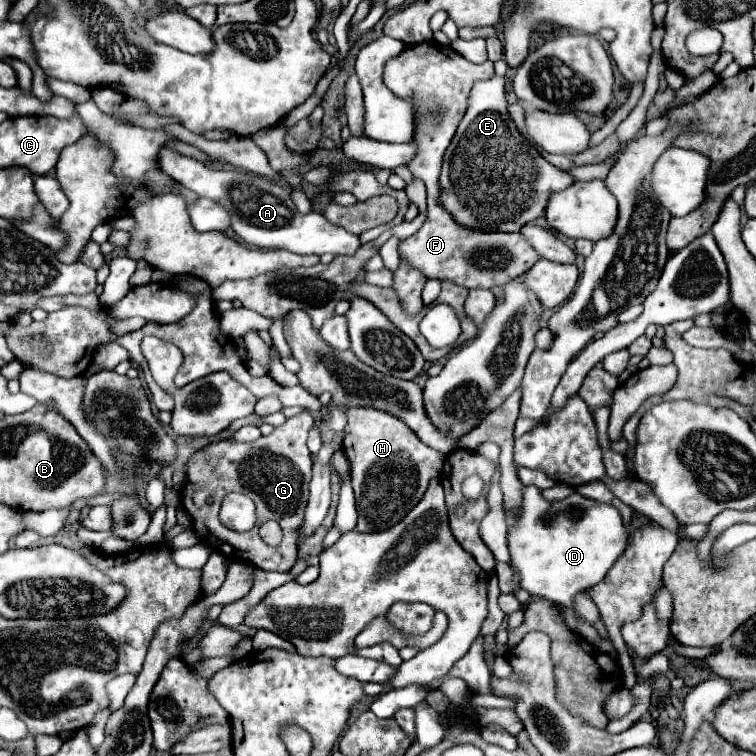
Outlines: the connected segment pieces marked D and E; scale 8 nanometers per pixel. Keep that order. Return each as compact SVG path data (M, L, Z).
M524 486L520 510L516 514L514 526L510 526L508 534L506 534L508 550L510 550L510 566L520 576L520 588L530 592L530 596L546 598L554 604L562 604L562 606L574 610L574 596L582 590L590 590L606 576L606 572L614 564L616 556L620 556L620 552L624 552L624 548L628 544L628 534L630 532L626 532L626 528L622 524L622 516L614 506L588 500L588 498L580 496L578 492L574 492L572 496L564 498L564 500L552 502L550 510L548 510L548 522L546 522L546 500L542 496L530 498L530 486Z
M502 76L476 82L470 92L468 110L444 154L442 172L440 172L440 204L454 216L458 224L466 228L482 230L484 226L484 232L518 232L524 224L544 214L544 204L548 202L548 196L552 192L560 192L574 182L570 174L548 164L538 154L538 150L530 142L526 142L526 138L516 130L506 106L508 104L504 98L504 78Z

